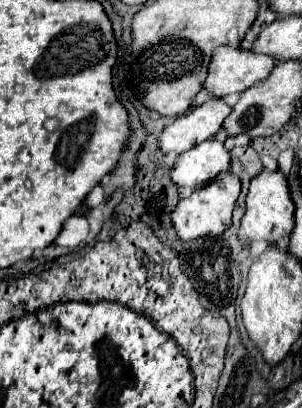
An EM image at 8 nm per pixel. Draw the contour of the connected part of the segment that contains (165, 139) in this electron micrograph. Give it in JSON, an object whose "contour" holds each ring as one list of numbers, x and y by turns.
{"contour":[[223,98,207,100,171,122,159,136,159,148,163,152,185,152,215,136,227,114,231,114,231,106]]}

